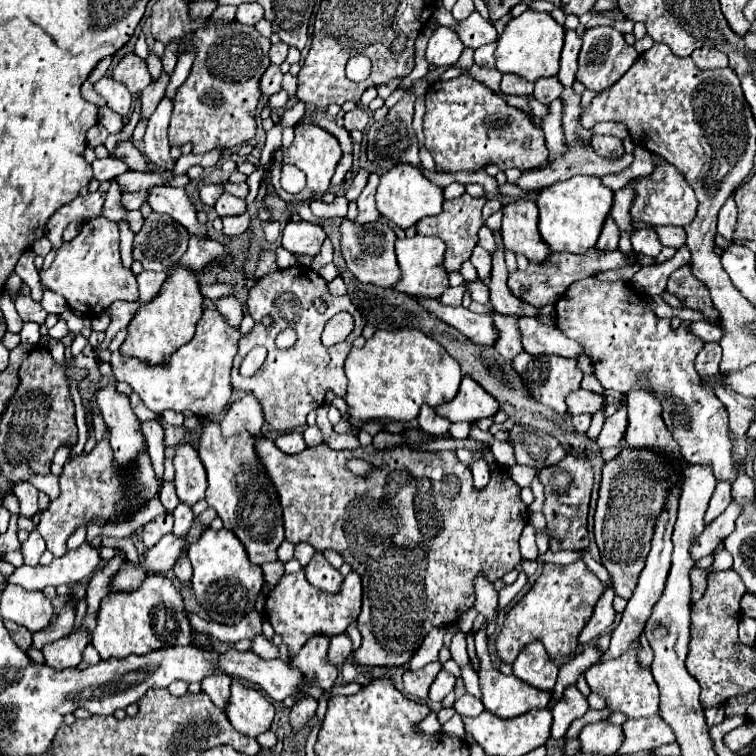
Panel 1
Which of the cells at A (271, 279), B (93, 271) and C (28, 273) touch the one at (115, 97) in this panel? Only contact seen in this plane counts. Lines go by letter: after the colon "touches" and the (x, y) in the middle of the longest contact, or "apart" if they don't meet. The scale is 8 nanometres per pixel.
A: apart
B: apart
C: apart

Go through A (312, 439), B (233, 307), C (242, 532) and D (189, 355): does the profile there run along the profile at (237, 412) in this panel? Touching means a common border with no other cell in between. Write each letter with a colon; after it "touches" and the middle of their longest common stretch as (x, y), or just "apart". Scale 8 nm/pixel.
A: apart
B: apart
C: touches (232, 435)
D: touches (224, 410)

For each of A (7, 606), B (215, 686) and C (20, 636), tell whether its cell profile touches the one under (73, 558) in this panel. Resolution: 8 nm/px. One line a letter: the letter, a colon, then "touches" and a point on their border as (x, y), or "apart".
A: touches (24, 587)
B: apart
C: apart

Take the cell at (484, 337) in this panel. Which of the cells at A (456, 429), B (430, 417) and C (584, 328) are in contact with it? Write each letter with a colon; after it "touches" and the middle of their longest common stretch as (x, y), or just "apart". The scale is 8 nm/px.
A: apart
B: apart
C: apart

